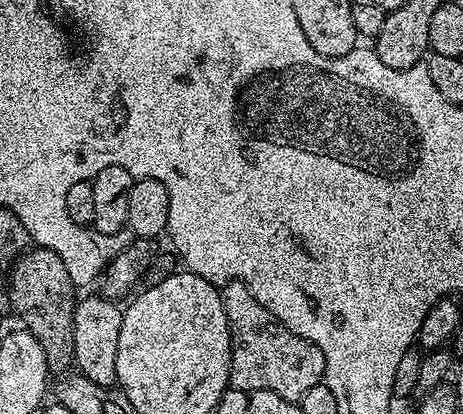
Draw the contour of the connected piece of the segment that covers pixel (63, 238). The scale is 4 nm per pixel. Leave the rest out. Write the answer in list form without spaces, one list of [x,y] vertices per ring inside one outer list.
[[[57,194],[57,202],[49,202],[49,214],[43,218],[41,218],[41,202],[33,202],[33,210],[16,212],[19,212],[19,220],[23,220],[30,239],[40,249],[55,252],[59,260],[63,260],[67,276],[78,288],[89,286],[93,281],[96,283],[109,262],[136,240],[134,232],[129,227],[120,229],[117,233],[103,233],[90,226],[75,224],[67,213],[67,194]]]

